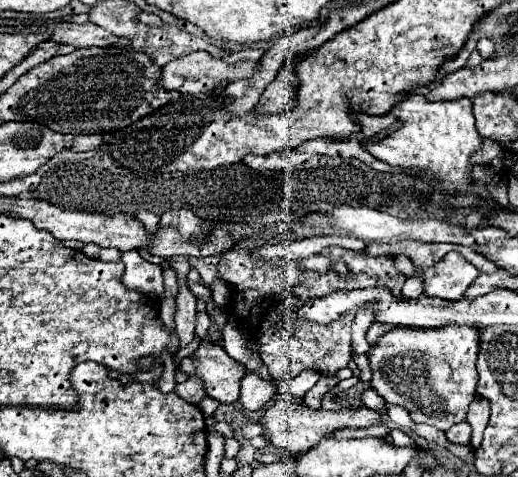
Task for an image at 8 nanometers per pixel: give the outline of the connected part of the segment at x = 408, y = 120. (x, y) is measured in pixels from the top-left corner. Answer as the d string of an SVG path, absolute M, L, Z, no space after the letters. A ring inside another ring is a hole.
M413 93L401 103L395 105L387 115L381 117L357 117L361 125L361 135L375 137L391 123L401 121L397 131L391 131L387 137L375 141L365 141L363 149L369 151L375 159L385 161L389 165L397 165L403 169L421 169L423 181L437 183L447 189L465 191L471 185L471 169L469 157L479 149L481 137L475 129L473 109L469 99L455 99L455 101L427 101L423 95ZM369 131L369 133L367 133Z

